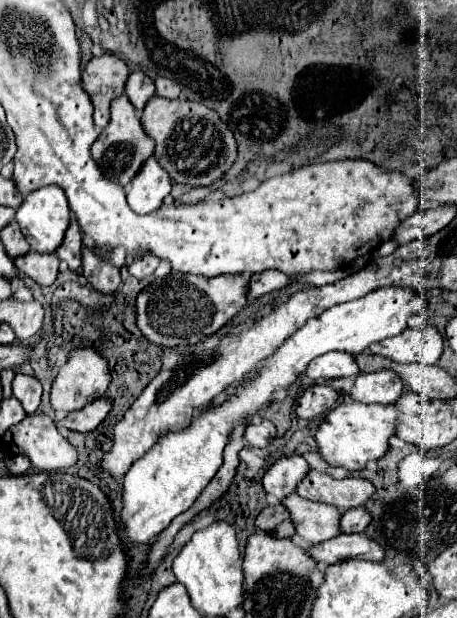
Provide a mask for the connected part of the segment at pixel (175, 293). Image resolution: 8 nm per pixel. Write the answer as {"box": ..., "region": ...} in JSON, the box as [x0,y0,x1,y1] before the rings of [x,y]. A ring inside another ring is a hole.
{"box":[137,273,249,345],"region":[[[169,273],[139,293],[137,325],[143,335],[155,345],[195,345],[225,327],[247,305],[247,289],[249,281],[243,275],[219,275],[205,279],[199,275]]]}

